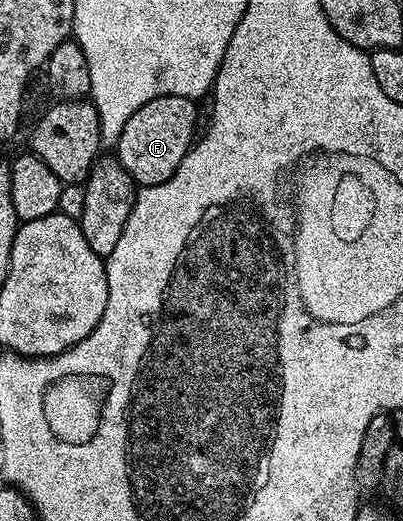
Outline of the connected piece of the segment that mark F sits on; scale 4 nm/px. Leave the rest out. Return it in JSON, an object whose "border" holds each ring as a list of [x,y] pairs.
{"border":[[[166,95],[149,101],[149,105],[141,105],[141,109],[137,109],[137,113],[125,121],[125,129],[121,129],[121,137],[115,142],[113,151],[136,185],[161,185],[169,181],[173,173],[177,173],[181,161],[197,139],[195,122],[199,115],[195,107],[197,103],[194,99]]]}

